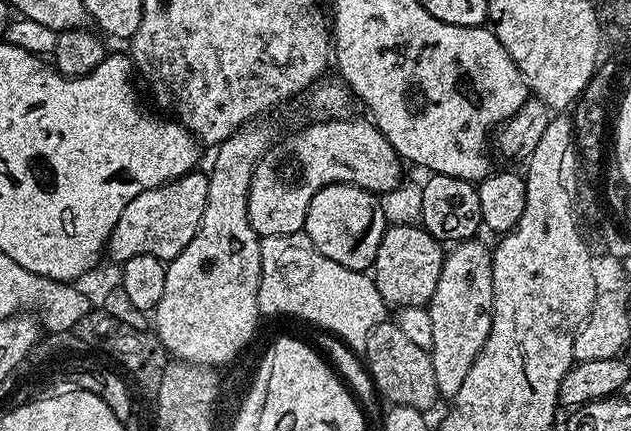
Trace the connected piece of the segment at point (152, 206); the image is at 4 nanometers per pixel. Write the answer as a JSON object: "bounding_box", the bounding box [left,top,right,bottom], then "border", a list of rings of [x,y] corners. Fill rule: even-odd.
{"bounding_box":[105,169,209,265],"border":[[[196,169],[169,179],[159,187],[149,189],[139,196],[133,197],[117,225],[113,225],[113,233],[105,248],[106,258],[111,258],[115,265],[129,261],[129,257],[152,255],[164,261],[170,261],[193,241],[197,229],[201,225],[201,217],[205,217],[205,205],[209,201],[209,185],[207,175]]]}

